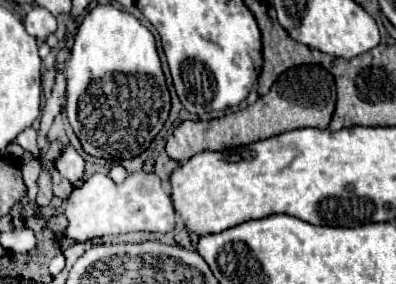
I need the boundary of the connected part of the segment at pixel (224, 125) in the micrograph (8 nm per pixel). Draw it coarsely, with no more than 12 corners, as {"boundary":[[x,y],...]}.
{"boundary":[[291,68],[245,110],[183,122],[175,162],[297,128],[325,130],[333,76]]}

